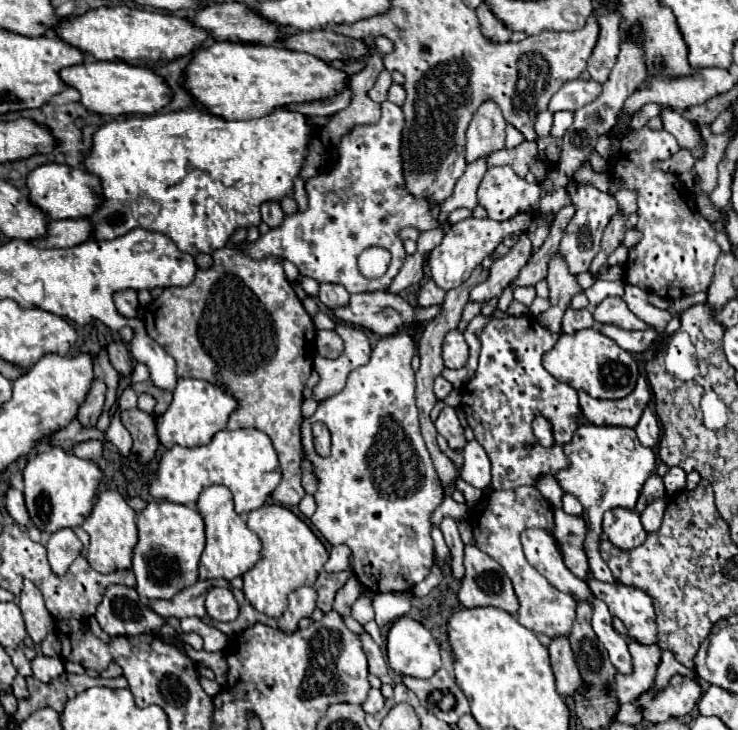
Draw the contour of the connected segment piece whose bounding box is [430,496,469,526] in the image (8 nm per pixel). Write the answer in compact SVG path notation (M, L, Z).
M451 496L444 497L444 500L430 516L430 522L434 526L438 526L442 522L442 518L452 517L455 519L464 519L468 514L469 508L465 503L458 503L452 500Z

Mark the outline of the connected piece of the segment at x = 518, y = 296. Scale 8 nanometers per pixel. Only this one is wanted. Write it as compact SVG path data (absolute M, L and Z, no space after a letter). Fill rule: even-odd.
M516 288L516 294L514 294L514 300L524 304L524 306L530 306L532 300L536 298L536 292L534 288Z

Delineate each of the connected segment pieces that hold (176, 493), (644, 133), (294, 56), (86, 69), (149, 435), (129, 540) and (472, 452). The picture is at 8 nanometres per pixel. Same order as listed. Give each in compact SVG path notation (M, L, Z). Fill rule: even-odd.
M254 428L244 430L222 430L210 444L184 448L172 446L164 452L158 462L156 476L148 482L148 494L158 500L168 500L174 504L194 506L204 488L214 484L224 484L234 496L234 508L238 514L248 514L264 506L270 492L280 484L282 472L276 450L270 438Z
M618 112L616 126L606 134L612 144L612 158L608 160L612 184L608 194L614 196L618 190L634 190L638 196L636 228L642 232L642 238L628 250L626 268L630 270L626 272L626 282L666 300L708 292L714 262L722 252L716 244L716 234L696 210L696 200L680 178L672 172L654 168L656 160L668 160L680 150L680 146L666 130L652 130L648 126L632 130L630 120L632 116L622 116L622 112Z
M214 42L212 46L198 50L184 68L184 90L200 108L206 108L212 116L222 116L224 120L262 118L286 104L334 96L346 84L344 72L312 54L264 44Z
M86 60L82 64L62 68L58 72L58 76L62 78L62 82L68 88L74 88L80 92L80 104L88 112L94 112L94 114L108 114L108 116L154 114L160 108L164 108L172 98L172 90L150 68L130 66L126 62L90 62L90 60Z
M134 408L134 410L122 412L122 424L132 434L132 440L134 440L132 450L140 456L140 460L148 462L154 456L156 448L158 448L154 416Z
M116 490L100 492L96 506L94 506L92 514L84 520L82 528L90 536L86 560L96 572L108 574L108 572L116 572L116 570L128 570L132 566L132 550L138 540L136 512L128 506L128 502L122 498L120 492L116 492Z
M476 440L468 442L464 448L464 466L460 468L460 476L474 488L484 490L490 486L490 460Z

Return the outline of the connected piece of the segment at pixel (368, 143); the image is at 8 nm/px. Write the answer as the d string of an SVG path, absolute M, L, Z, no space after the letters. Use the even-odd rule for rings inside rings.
M388 100L382 102L382 118L376 124L360 124L346 132L340 138L340 154L330 162L330 170L322 170L318 176L306 180L308 208L284 216L278 228L270 228L256 242L236 244L236 250L254 260L266 256L286 258L296 264L302 276L314 278L316 282L342 284L350 294L386 292L406 260L400 230L412 226L426 232L440 226L440 204L406 190L400 154L402 126L402 108ZM372 246L386 248L392 262L384 276L368 280L360 274L356 260L362 250Z

